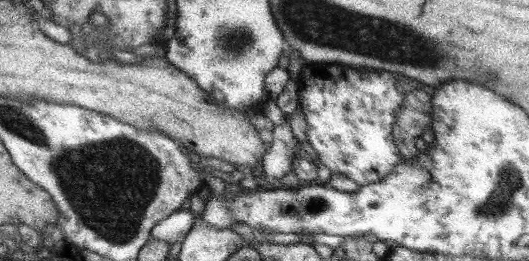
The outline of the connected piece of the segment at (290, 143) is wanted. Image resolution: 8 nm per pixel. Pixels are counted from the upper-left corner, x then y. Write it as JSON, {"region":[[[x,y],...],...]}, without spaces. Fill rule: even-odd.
{"region":[[[284,115],[284,122],[282,124],[278,124],[278,126],[273,126],[270,134],[269,140],[270,144],[267,146],[266,153],[262,156],[262,172],[264,172],[264,181],[266,184],[274,189],[280,189],[280,184],[282,178],[288,174],[288,172],[292,172],[292,159],[294,159],[294,155],[299,150],[298,142],[294,139],[292,132],[290,131],[289,123],[287,122],[288,117]]]}

